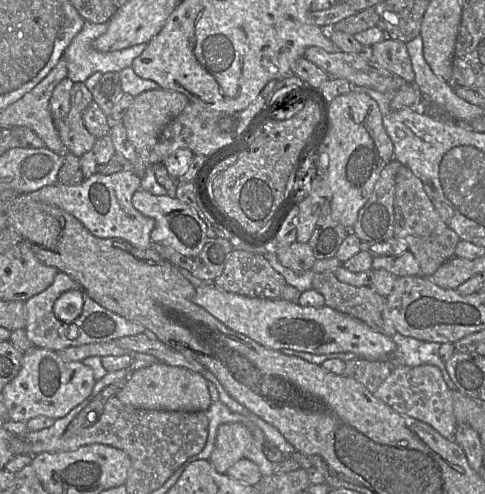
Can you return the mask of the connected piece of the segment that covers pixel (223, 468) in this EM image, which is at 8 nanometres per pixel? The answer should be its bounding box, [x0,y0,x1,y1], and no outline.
[209,423,252,474]

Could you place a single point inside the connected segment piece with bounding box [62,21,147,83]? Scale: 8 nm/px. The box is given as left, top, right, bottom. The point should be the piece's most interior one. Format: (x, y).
(82, 59)

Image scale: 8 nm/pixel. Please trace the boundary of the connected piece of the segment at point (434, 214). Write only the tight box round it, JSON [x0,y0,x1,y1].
[394,165,460,277]

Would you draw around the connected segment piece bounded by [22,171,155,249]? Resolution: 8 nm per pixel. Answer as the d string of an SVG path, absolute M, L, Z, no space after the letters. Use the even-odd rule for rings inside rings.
M120 171L110 175L96 173L78 185L55 183L23 194L22 198L55 205L65 210L96 237L121 238L139 249L149 249L152 248L150 235L155 221L137 211L132 203L134 193L140 188L141 178L133 171Z

